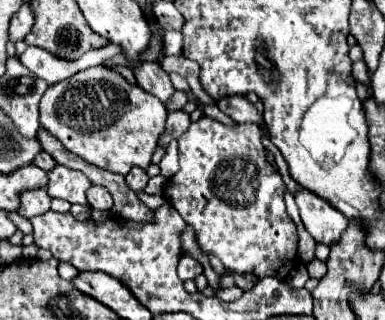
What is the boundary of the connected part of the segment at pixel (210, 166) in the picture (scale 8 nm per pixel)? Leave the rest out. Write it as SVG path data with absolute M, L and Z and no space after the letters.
M202 116L200 120L196 120L196 122L190 124L190 128L178 138L178 144L180 144L180 170L168 180L166 190L164 190L164 196L180 212L180 216L186 220L186 224L194 228L196 242L198 242L200 250L206 256L216 256L226 268L230 268L230 270L234 270L238 274L254 274L256 278L274 276L278 280L286 280L290 276L292 268L298 262L298 232L296 232L296 224L292 222L292 218L288 216L286 206L284 206L284 190L286 190L286 186L282 182L280 172L276 172L272 168L272 164L268 164L268 160L266 160L266 152L264 152L264 146L260 142L258 126L256 124L240 124L238 128L228 128L228 126L220 124L218 120L212 120L208 116Z

